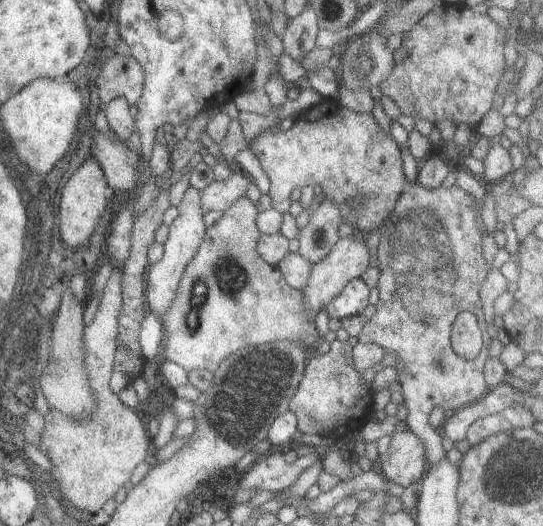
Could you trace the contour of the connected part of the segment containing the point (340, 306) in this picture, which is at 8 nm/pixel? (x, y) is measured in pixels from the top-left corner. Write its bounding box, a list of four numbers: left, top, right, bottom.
[323,278,369,320]

